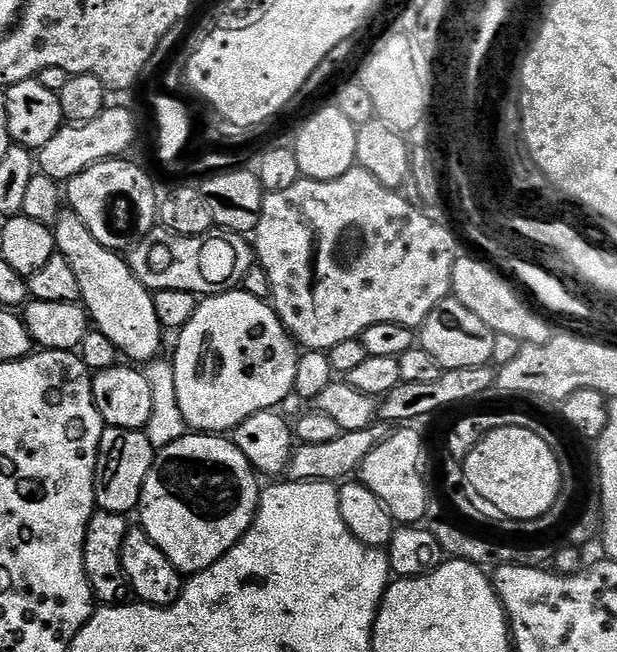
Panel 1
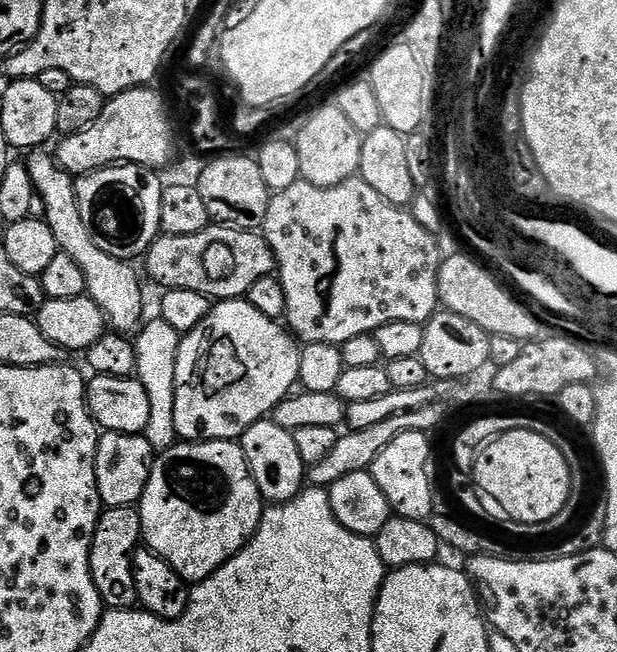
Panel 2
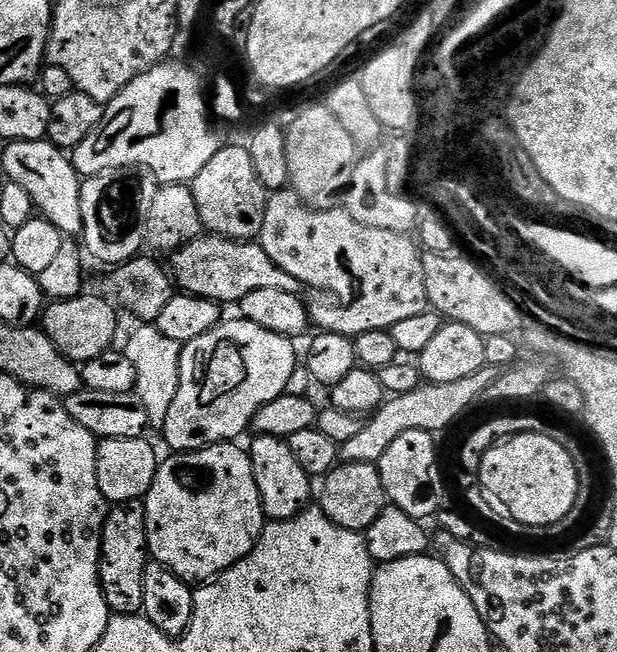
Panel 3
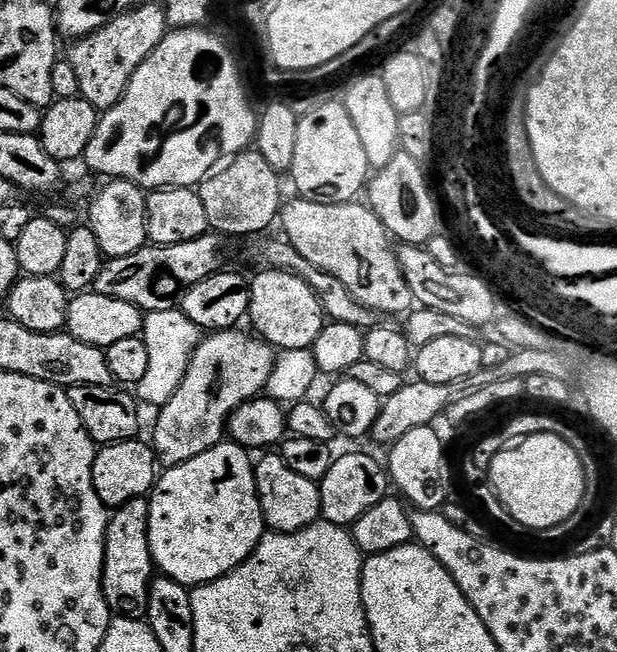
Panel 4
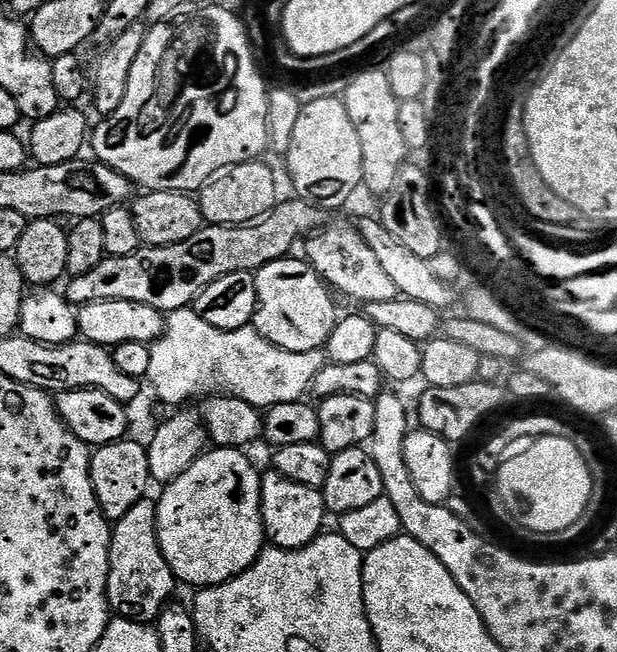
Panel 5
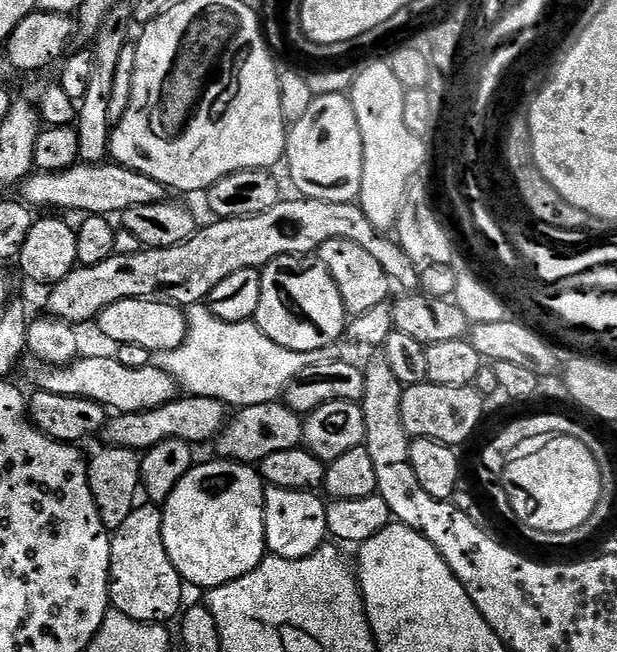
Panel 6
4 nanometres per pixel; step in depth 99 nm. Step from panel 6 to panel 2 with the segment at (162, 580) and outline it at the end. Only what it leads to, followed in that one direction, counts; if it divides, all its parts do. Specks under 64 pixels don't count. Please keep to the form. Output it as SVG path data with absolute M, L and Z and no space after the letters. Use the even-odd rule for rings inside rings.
M135 507L104 508L90 546L90 574L105 609L132 608L137 603L132 559L141 547L140 514Z

